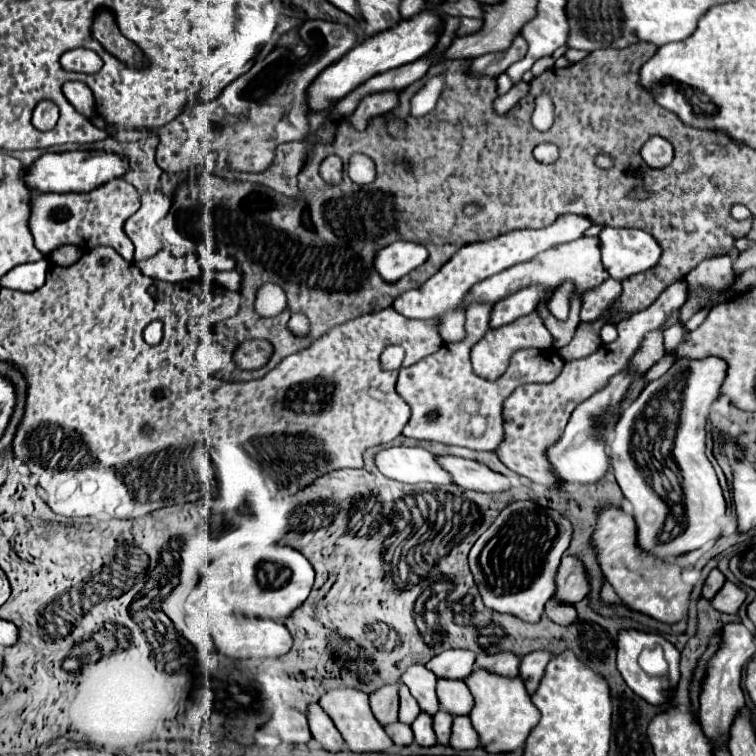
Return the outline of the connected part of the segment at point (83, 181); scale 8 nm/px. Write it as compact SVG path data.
M64 151L64 153L44 153L32 169L26 169L28 187L40 193L84 193L100 185L106 185L112 179L124 177L132 169L130 161L122 155L108 151Z

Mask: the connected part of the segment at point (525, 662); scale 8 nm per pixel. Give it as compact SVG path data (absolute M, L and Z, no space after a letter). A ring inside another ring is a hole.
M532 651L532 653L524 655L524 659L520 663L520 675L526 683L526 689L530 689L530 693L534 693L538 689L540 679L542 679L544 669L550 659L552 659L552 655L548 651Z

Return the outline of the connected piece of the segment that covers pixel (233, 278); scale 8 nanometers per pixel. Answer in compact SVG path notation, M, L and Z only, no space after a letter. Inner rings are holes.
M238 269L218 271L218 273L214 273L214 279L220 287L224 287L228 291L240 291L240 287L242 287L242 273Z

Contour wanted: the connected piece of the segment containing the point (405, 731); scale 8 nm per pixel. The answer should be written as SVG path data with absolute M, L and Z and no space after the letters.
M394 721L394 723L388 723L384 725L386 733L390 735L390 739L396 743L396 745L410 745L414 741L414 733L410 729L410 725L406 723L400 723L400 721Z

